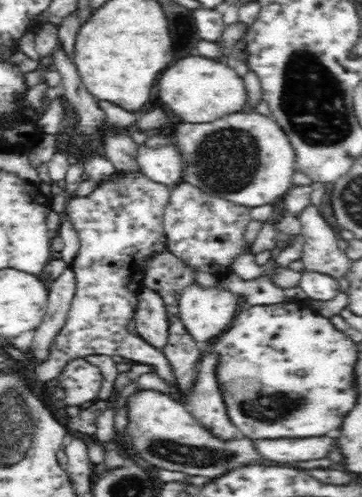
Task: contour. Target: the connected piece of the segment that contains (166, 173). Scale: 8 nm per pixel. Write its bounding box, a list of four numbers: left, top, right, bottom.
[137,135,182,187]

